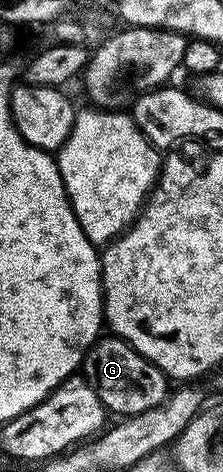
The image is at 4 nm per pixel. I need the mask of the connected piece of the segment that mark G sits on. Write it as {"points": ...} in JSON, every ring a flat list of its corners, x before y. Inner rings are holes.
{"points":[[114,335,100,336,91,346,91,350,83,356,81,376,97,391,97,399,112,414,120,418,132,417,141,411,149,411,149,407,159,406,167,398,169,378,157,366,149,363,145,355,138,353,127,341]]}

